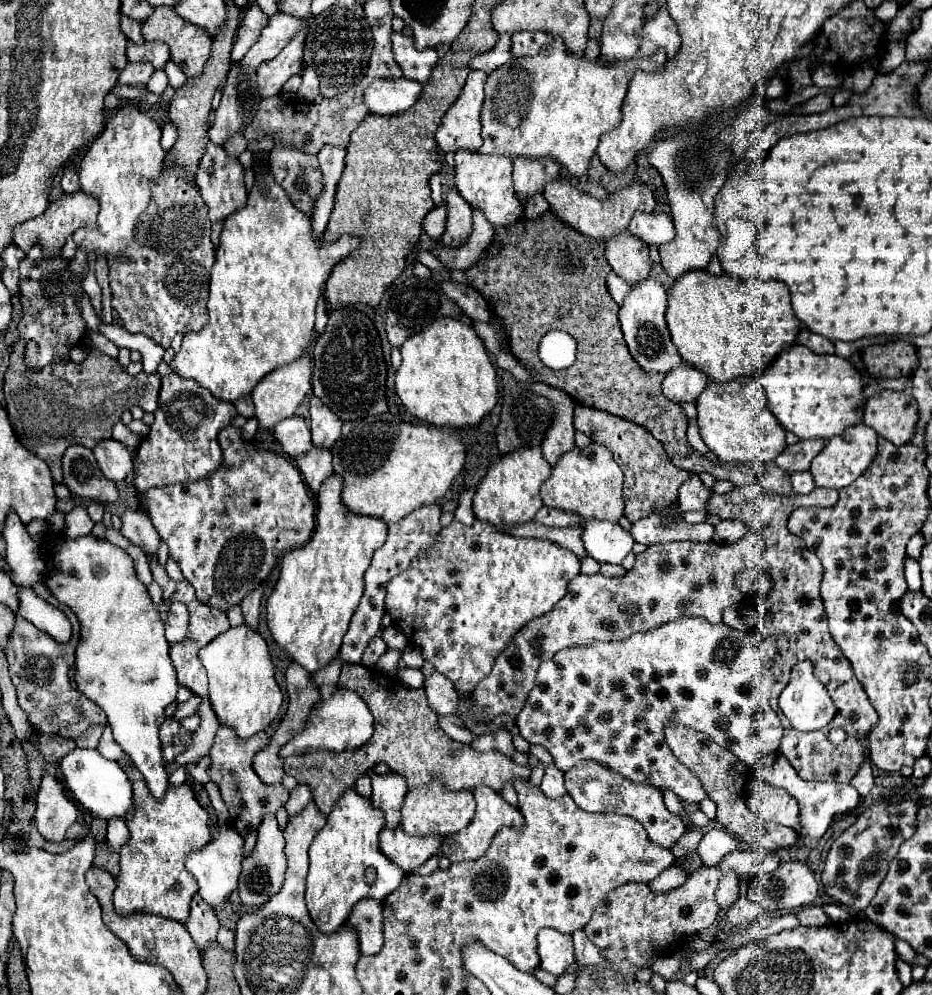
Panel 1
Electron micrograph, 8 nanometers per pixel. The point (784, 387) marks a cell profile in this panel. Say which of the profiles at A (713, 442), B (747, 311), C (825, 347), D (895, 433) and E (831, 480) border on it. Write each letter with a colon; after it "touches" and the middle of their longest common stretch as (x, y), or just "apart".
A: touches (768, 405)
B: touches (775, 360)
C: touches (812, 350)
D: touches (863, 409)
E: touches (844, 431)

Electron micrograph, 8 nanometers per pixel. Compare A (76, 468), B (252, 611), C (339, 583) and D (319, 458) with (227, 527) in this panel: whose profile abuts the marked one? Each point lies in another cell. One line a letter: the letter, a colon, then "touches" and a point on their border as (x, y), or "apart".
A: apart
B: touches (246, 594)
C: touches (312, 531)
D: touches (303, 480)

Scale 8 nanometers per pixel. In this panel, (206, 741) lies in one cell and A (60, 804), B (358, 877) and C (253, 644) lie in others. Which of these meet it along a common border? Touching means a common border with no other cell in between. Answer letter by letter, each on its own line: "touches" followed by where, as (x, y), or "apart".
A: apart
B: apart
C: touches (213, 710)

